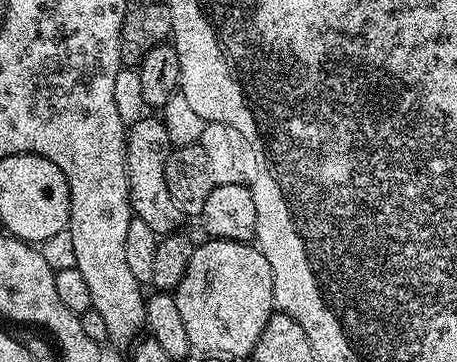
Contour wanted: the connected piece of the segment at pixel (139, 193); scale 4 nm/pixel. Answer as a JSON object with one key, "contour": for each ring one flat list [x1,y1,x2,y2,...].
{"contour":[[146,116,140,118,134,126,128,127,127,172,129,173,129,199,133,205,136,218,149,225,158,236,174,233,183,221,181,210,171,200,165,183,165,161,173,149,174,139,169,139,169,130,157,118]]}

